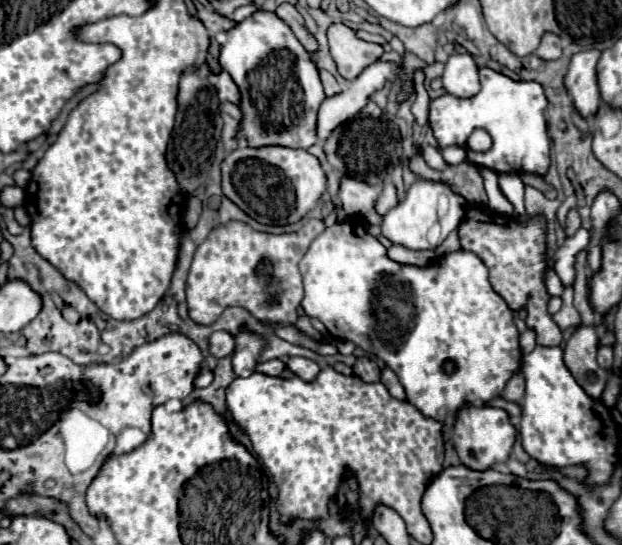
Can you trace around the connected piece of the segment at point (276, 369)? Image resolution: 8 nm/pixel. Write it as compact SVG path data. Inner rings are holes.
M271 359L271 361L265 361L265 363L257 365L259 373L267 373L267 375L272 377L280 377L285 368L286 364L283 359Z

